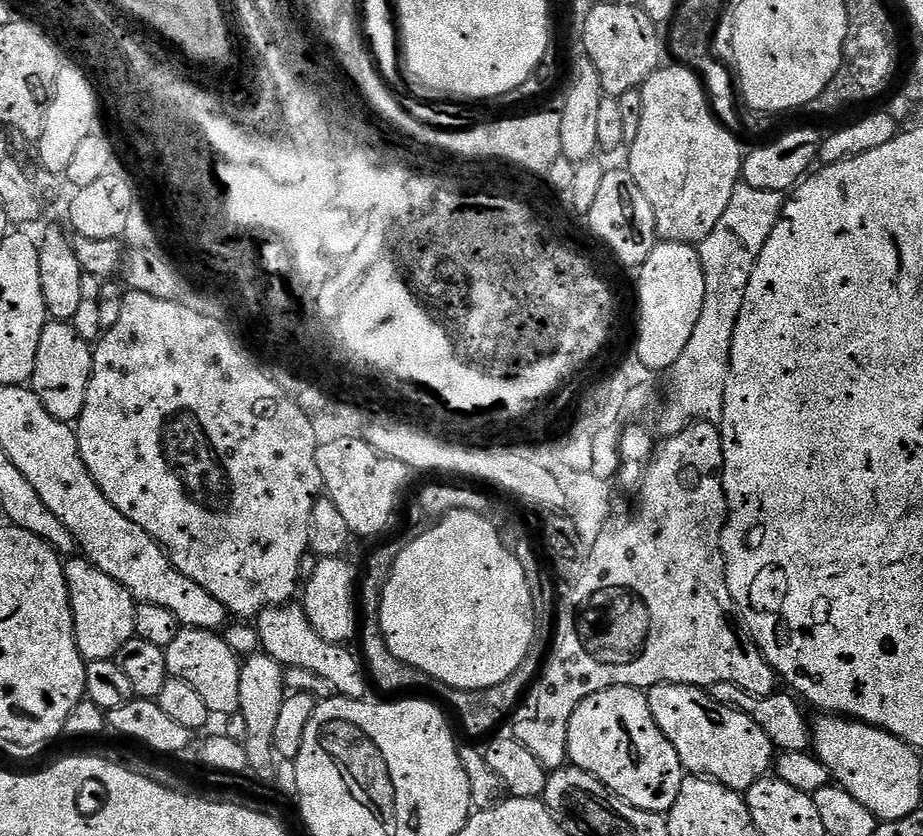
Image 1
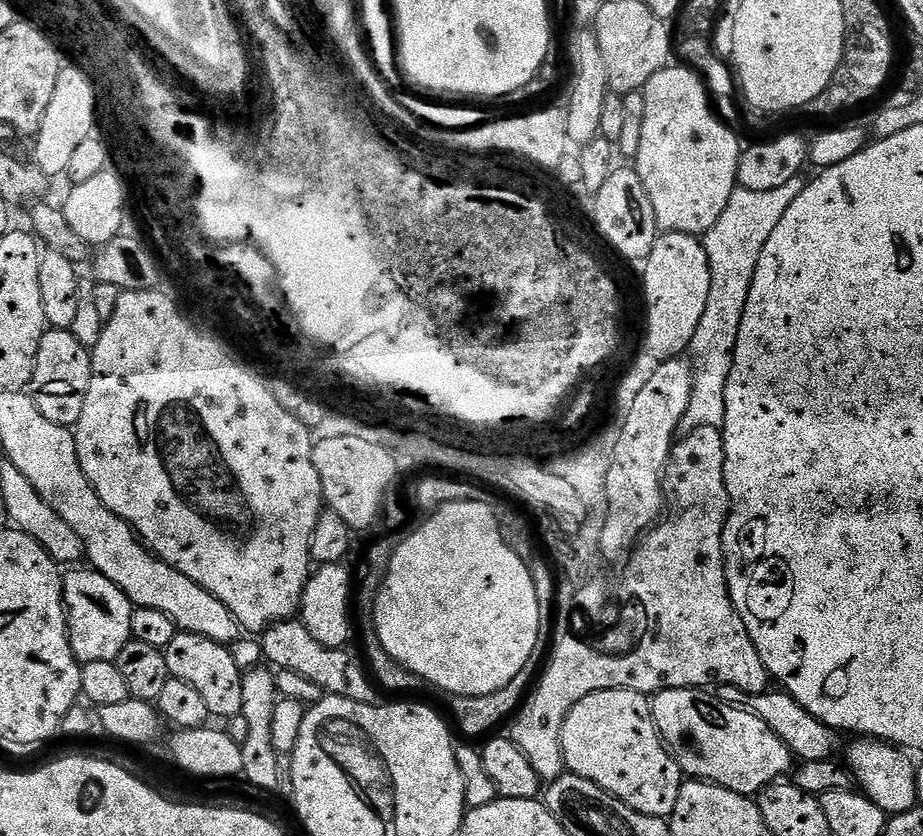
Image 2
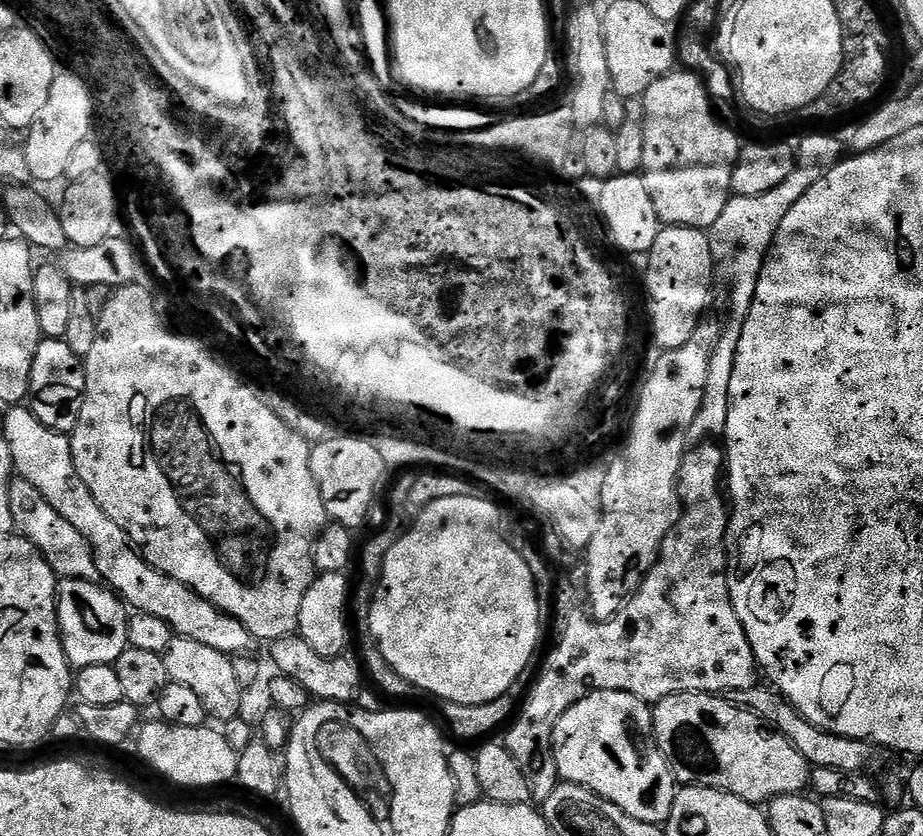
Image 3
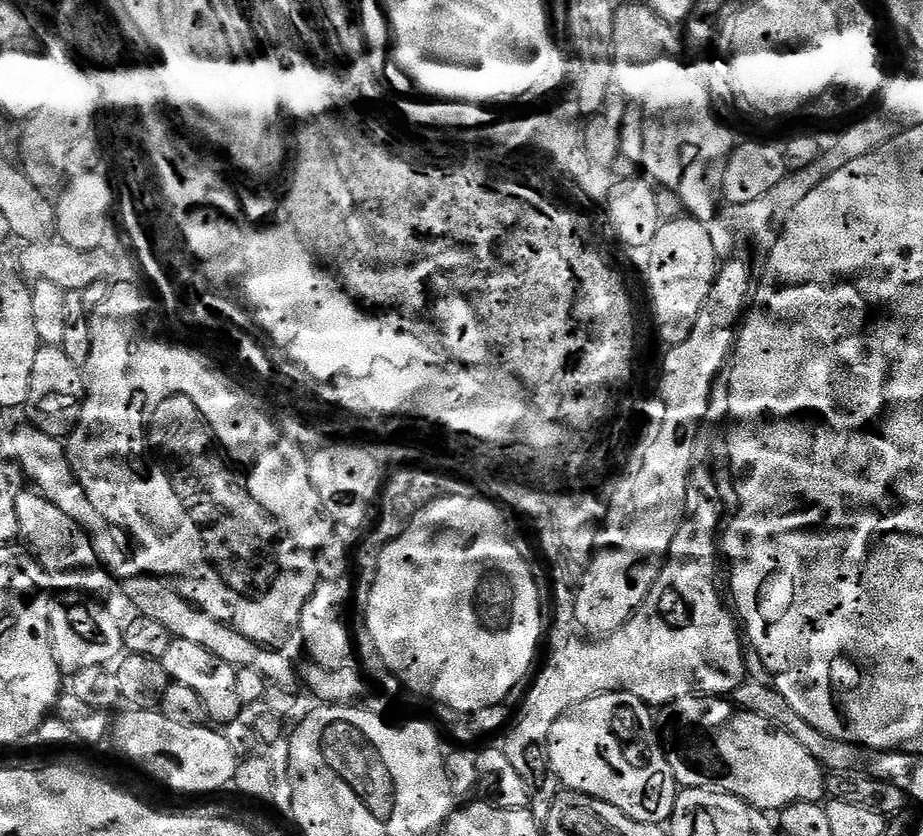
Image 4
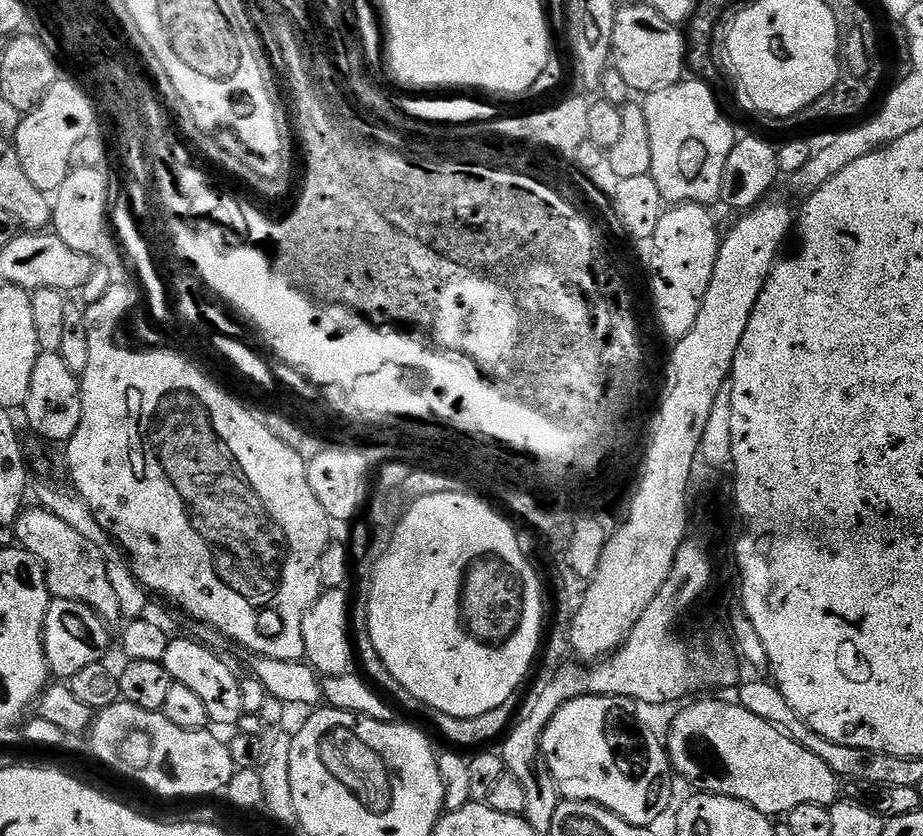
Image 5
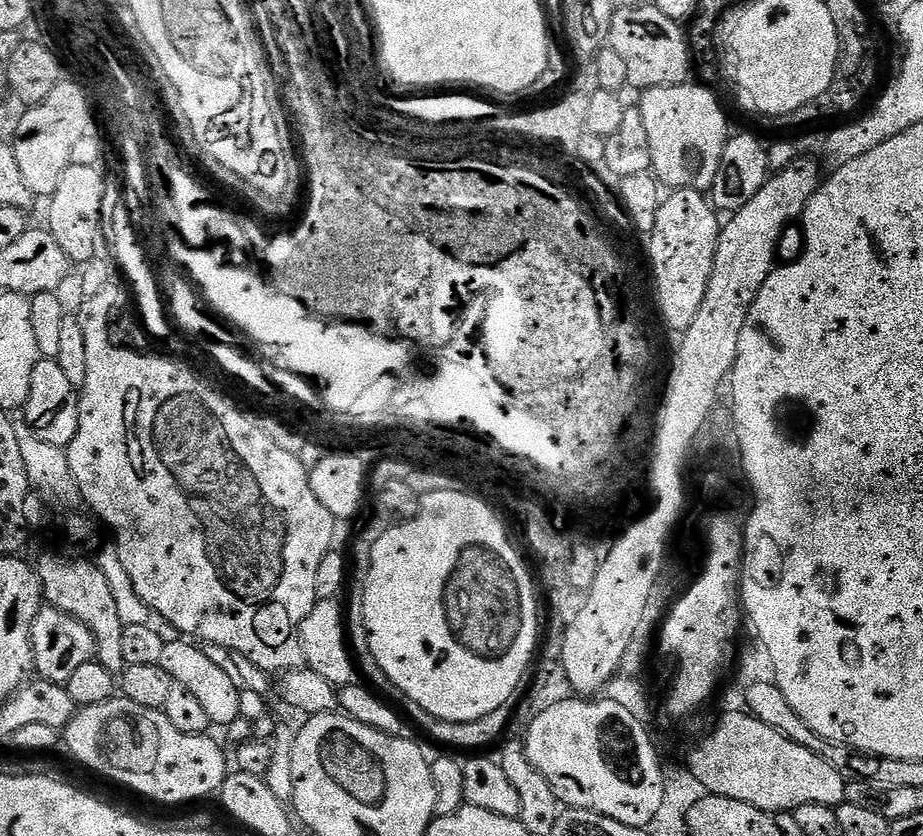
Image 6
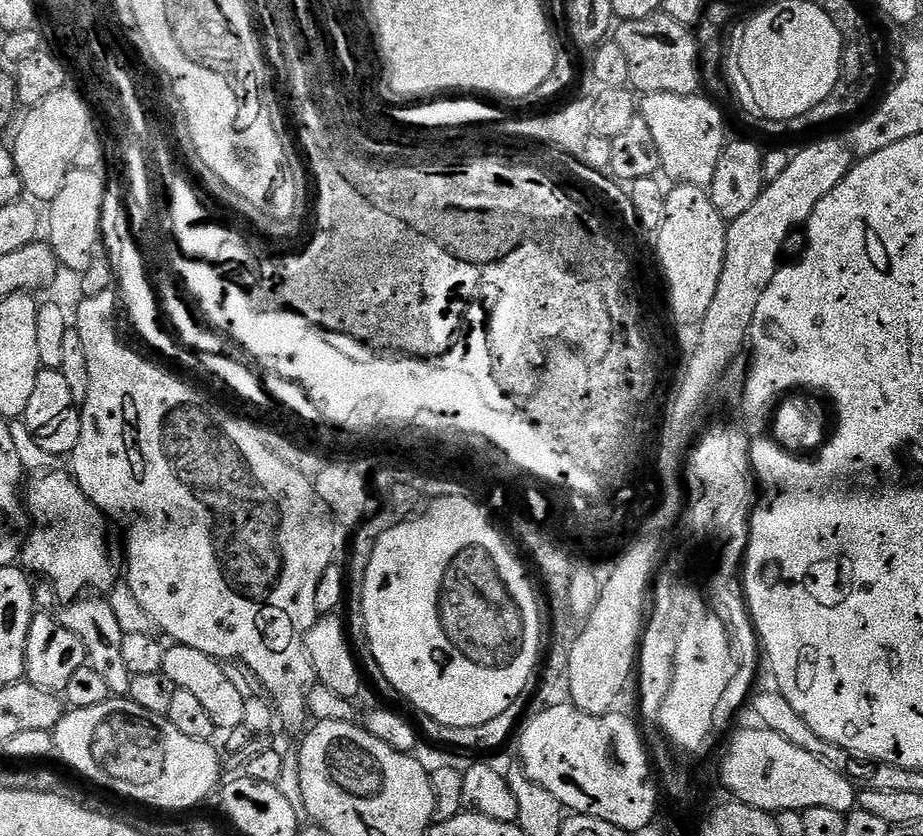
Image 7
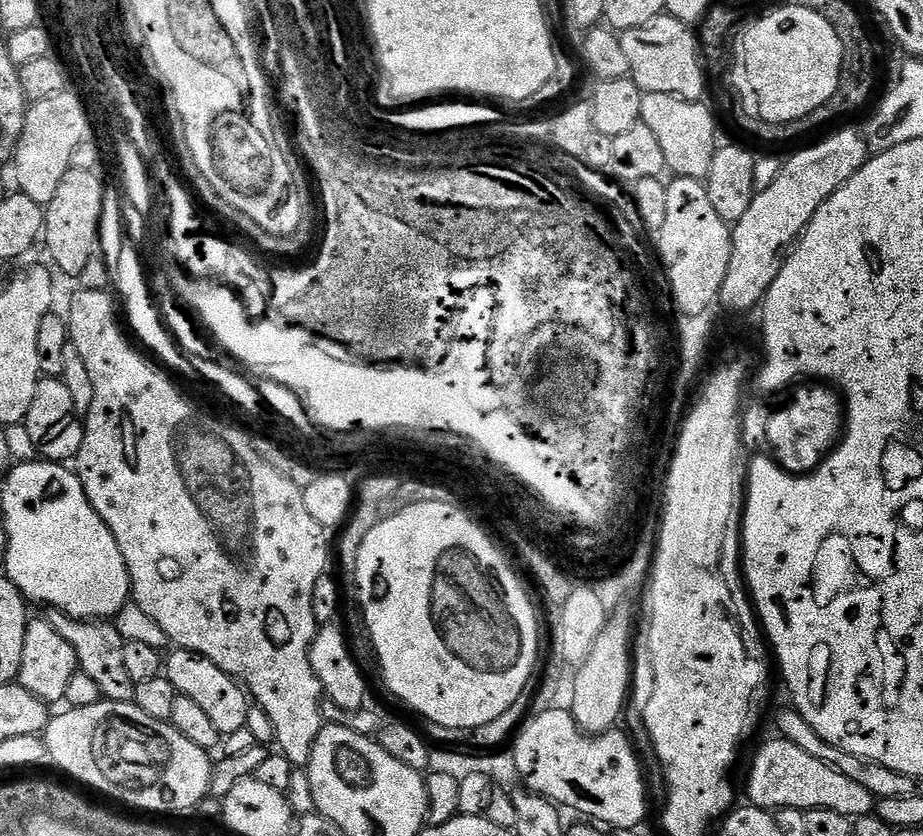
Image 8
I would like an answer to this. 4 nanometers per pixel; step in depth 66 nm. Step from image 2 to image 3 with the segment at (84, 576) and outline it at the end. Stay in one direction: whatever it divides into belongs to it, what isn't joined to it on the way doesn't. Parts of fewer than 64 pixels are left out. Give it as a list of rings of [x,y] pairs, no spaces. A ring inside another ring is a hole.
[[[61,579],[56,585],[56,617],[60,637],[73,669],[115,665],[116,659],[128,648],[129,615],[124,601],[111,588],[96,580]]]

